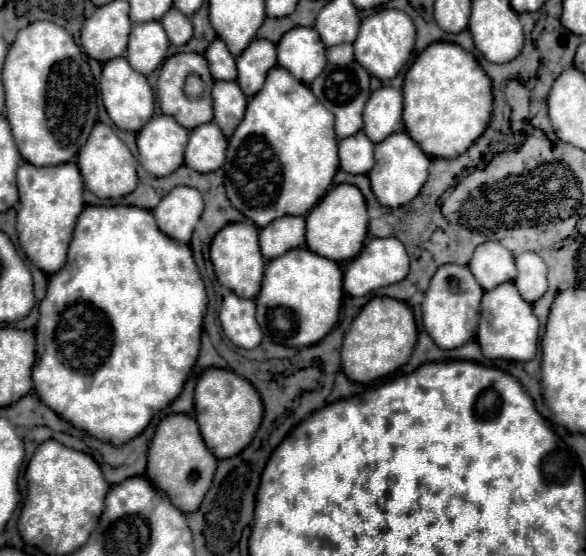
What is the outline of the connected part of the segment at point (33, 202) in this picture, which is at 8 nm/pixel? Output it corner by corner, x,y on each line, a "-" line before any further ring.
24,162
18,168
18,192
16,230
19,245
28,260
32,260
42,272
54,274
64,266
76,218
84,210
84,184
80,180
80,170
74,162
58,164
52,168
36,168

